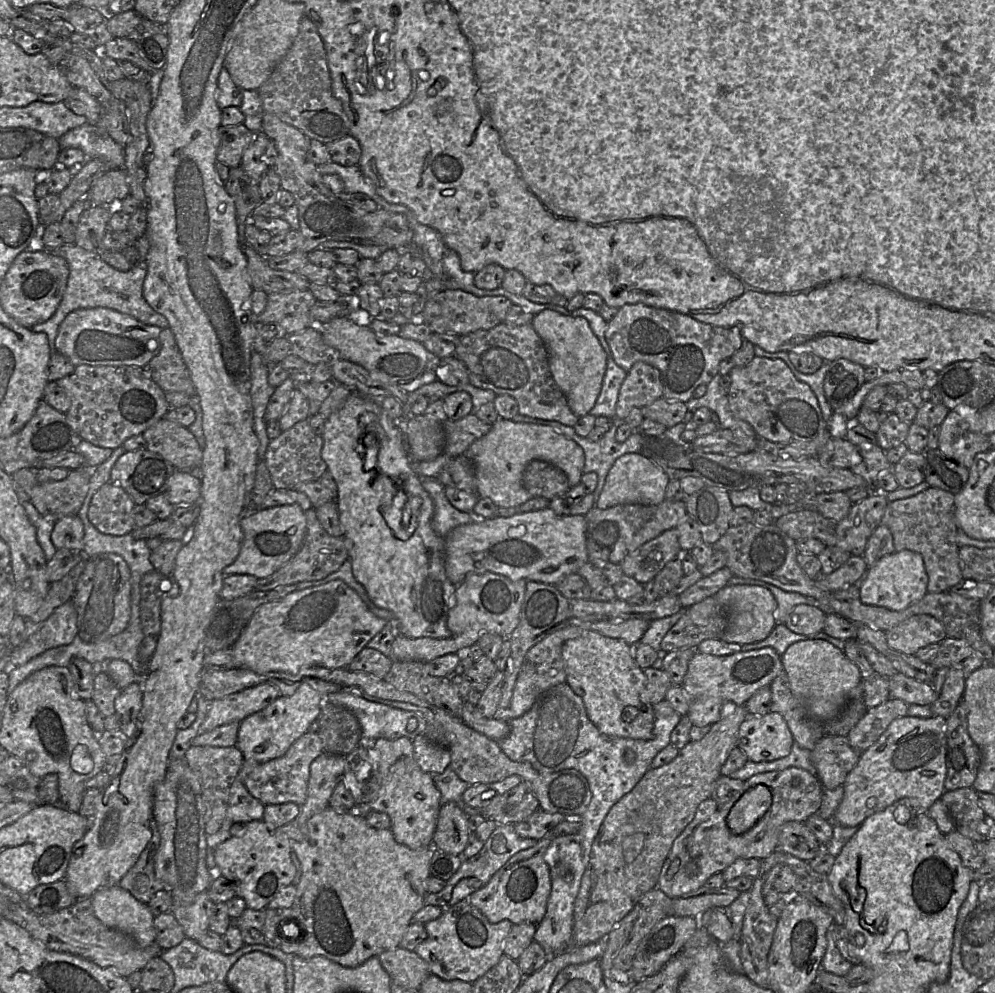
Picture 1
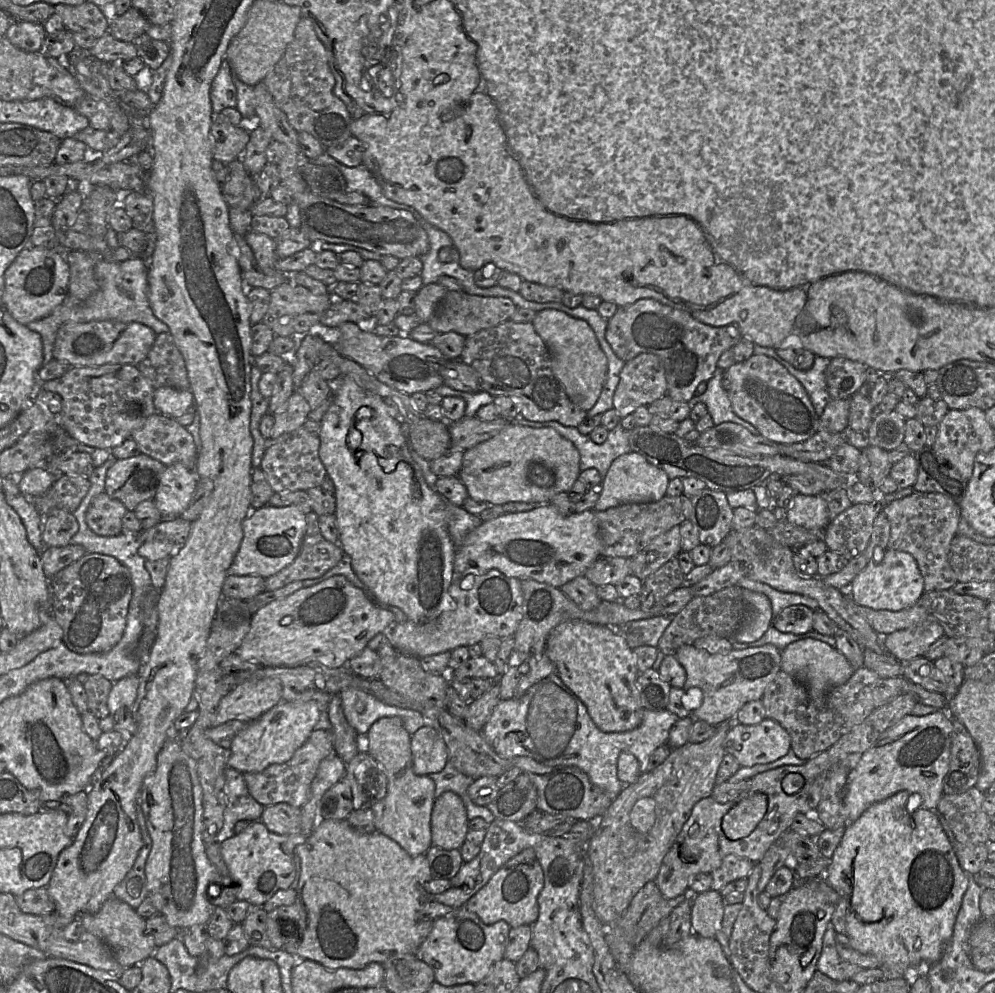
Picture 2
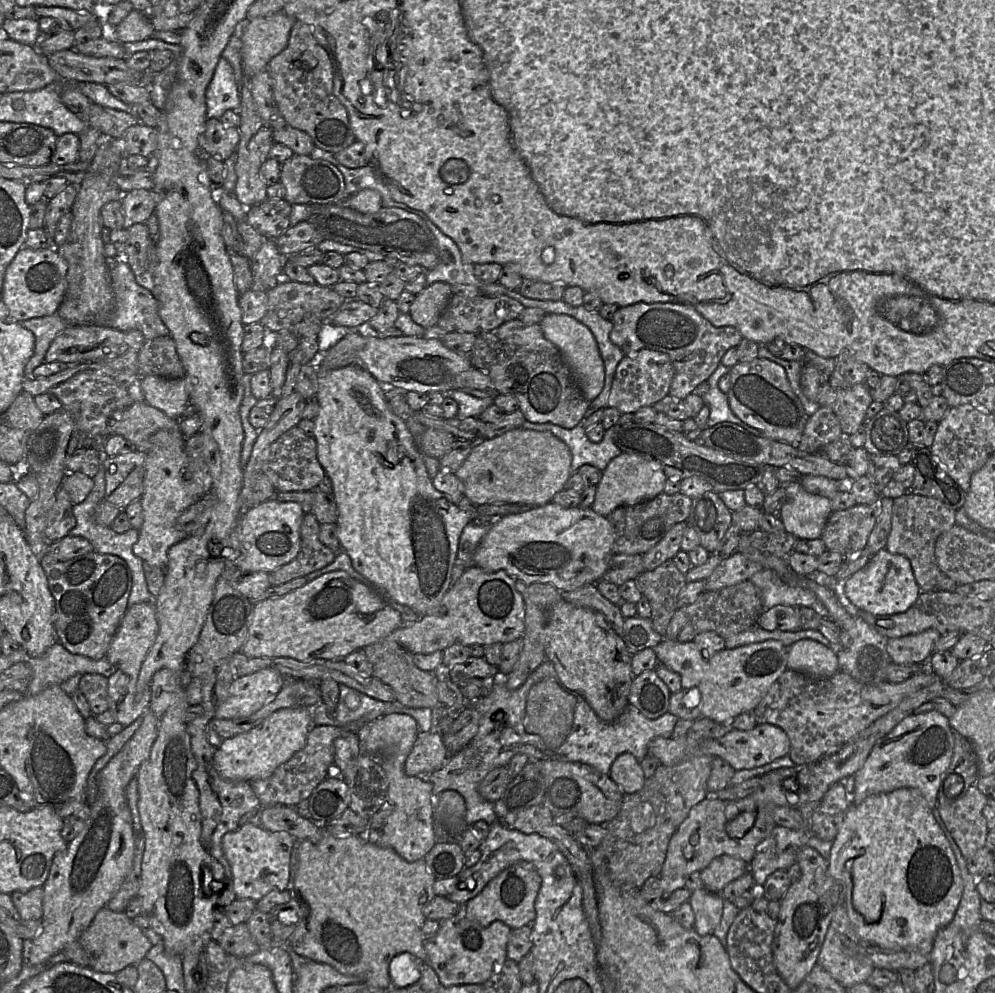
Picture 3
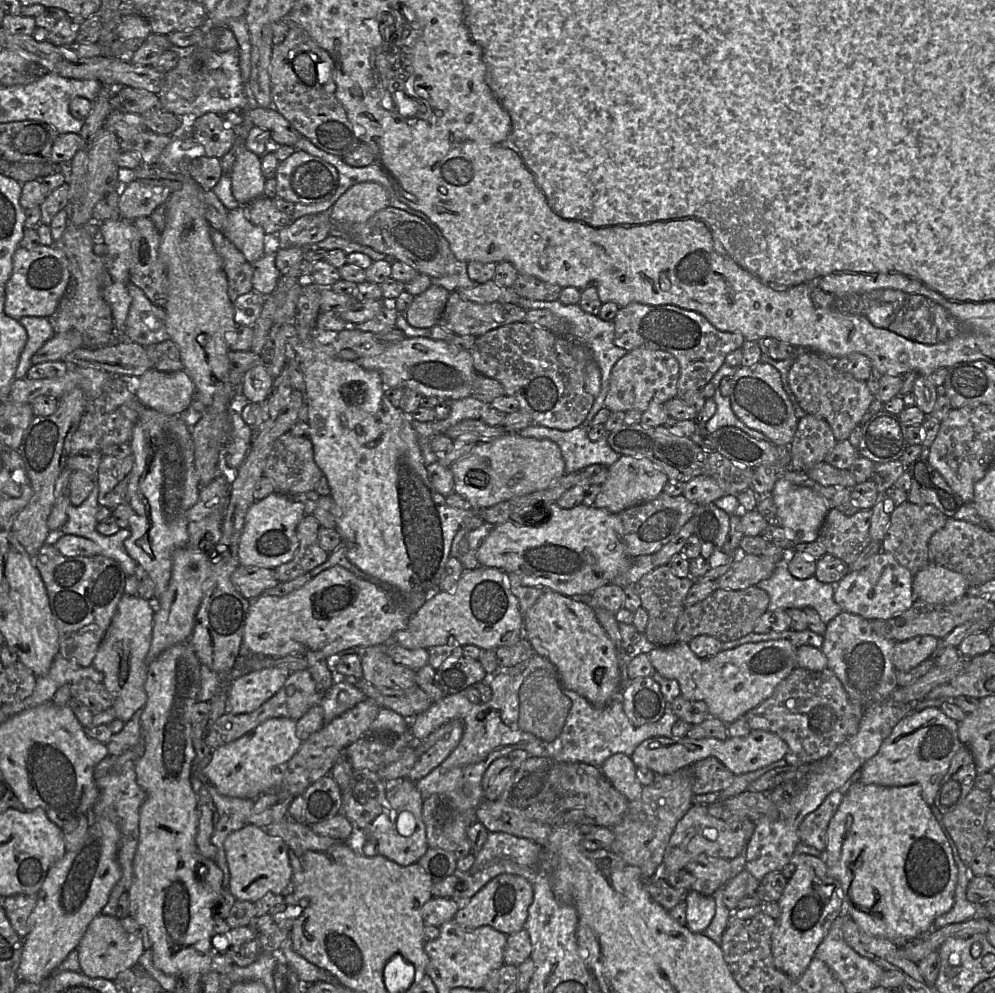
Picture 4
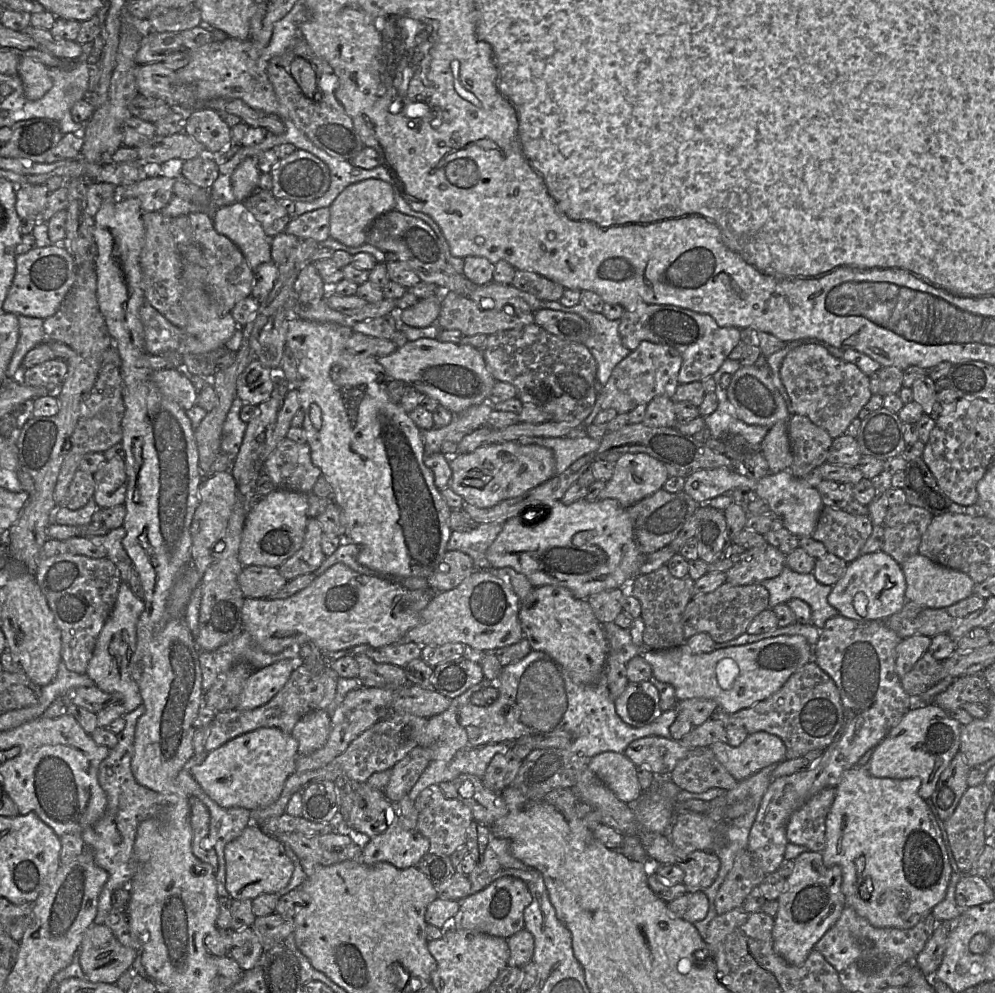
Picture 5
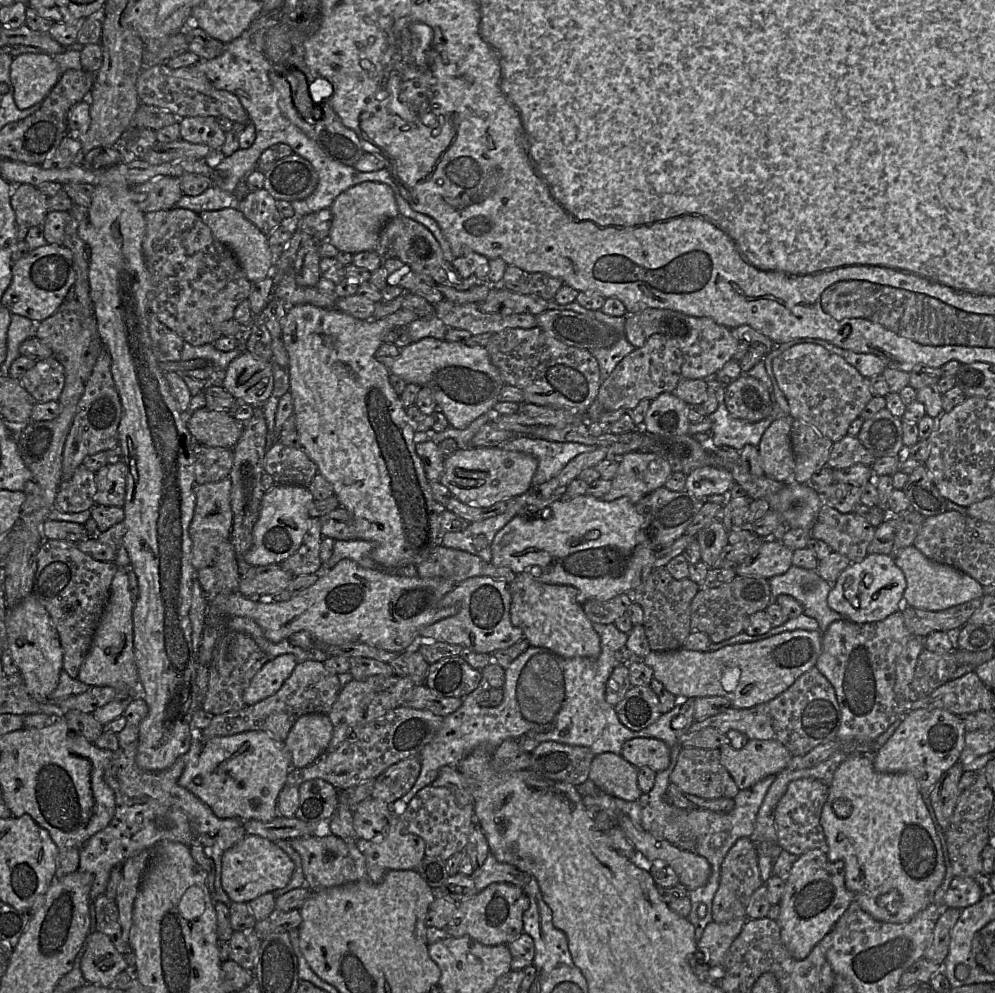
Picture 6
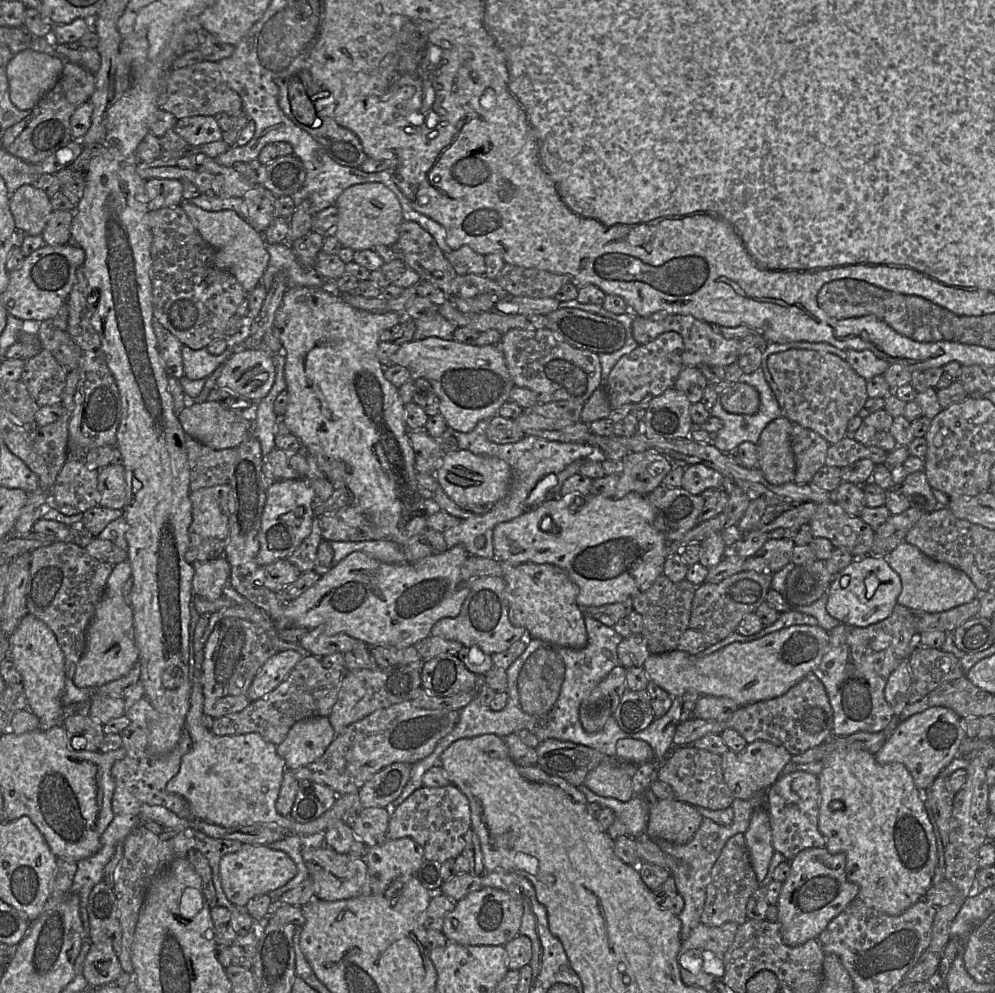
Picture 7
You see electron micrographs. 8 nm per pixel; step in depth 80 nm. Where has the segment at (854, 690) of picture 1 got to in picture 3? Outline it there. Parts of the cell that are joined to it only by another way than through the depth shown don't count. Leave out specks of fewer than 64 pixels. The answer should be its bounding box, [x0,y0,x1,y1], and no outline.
[787,639,840,678]

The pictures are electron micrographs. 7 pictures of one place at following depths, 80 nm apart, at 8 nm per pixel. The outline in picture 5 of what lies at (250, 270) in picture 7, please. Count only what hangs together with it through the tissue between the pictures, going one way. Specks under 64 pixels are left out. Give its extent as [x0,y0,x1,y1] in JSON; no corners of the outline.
[211,202,272,271]

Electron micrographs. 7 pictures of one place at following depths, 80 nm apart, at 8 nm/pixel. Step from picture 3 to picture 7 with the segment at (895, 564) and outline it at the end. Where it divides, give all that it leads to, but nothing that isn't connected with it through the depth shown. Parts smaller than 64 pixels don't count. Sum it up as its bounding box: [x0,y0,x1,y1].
[826,555,901,627]

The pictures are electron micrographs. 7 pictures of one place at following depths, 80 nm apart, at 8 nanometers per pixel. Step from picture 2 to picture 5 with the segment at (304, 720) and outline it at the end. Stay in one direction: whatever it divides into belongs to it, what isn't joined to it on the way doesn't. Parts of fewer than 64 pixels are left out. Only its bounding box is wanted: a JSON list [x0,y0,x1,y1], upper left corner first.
[191,727,298,810]

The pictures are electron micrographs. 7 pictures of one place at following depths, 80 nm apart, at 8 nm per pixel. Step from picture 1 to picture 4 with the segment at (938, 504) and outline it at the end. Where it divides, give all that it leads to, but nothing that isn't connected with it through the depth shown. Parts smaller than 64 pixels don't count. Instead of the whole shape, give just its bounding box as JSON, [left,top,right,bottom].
[882,501,948,575]

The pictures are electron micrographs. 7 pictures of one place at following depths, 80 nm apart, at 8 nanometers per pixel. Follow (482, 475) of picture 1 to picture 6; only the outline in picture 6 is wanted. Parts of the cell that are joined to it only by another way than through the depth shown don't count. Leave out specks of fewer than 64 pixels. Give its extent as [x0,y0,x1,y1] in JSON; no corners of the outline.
[440,447,537,507]

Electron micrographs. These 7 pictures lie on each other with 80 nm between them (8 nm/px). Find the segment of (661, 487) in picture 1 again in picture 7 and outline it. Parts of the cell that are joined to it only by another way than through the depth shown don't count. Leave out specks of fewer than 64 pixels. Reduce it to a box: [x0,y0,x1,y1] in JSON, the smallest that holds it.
[614,450,676,499]

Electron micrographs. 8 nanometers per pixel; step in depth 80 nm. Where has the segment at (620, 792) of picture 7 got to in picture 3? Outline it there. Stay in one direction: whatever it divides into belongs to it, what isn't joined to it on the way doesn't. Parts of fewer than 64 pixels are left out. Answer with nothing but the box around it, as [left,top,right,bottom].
[609,752,645,794]

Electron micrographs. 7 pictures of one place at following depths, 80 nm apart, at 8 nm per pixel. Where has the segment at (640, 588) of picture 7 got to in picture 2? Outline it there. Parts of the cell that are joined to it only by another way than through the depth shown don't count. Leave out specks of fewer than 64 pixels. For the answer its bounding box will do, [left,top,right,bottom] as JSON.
[453,504,601,588]

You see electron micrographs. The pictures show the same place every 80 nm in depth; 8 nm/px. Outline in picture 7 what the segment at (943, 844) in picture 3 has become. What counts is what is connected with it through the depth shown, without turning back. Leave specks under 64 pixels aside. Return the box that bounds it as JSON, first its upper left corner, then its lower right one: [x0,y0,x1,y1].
[817,749,938,916]

